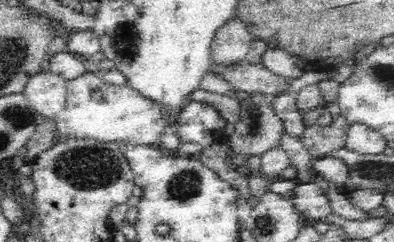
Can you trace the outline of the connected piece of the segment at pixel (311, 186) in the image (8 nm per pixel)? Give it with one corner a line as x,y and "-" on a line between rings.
315,182
297,184
292,191
292,204
298,213
316,220
325,220
334,214
332,200
324,194
322,186

